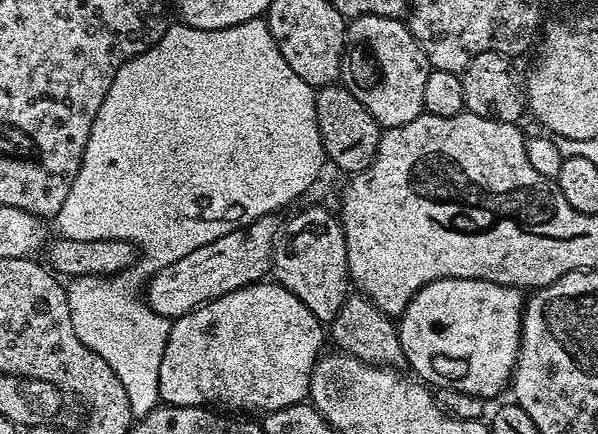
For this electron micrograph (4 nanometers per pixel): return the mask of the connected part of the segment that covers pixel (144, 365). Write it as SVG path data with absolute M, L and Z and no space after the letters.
M261 17L242 21L242 25L230 25L230 29L194 29L187 23L180 21L170 25L166 33L146 53L126 61L118 69L98 113L94 117L94 125L90 129L90 137L86 141L86 149L82 157L82 165L74 177L74 185L70 185L70 193L66 193L66 201L62 201L62 209L54 216L54 223L60 226L59 234L74 241L106 241L118 238L130 242L138 252L134 265L113 276L86 275L73 278L68 288L67 300L70 304L70 319L73 322L74 333L87 348L93 349L113 369L126 391L130 400L133 418L140 418L152 412L160 403L158 389L158 370L162 365L162 354L169 340L171 320L154 313L138 297L136 283L145 284L149 277L160 271L166 265L174 265L178 257L186 257L186 253L194 253L194 249L202 249L202 245L210 245L210 241L218 241L226 233L236 231L239 227L248 227L267 215L280 213L283 207L291 208L299 195L304 195L316 183L320 170L326 167L326 156L322 137L318 129L316 116L316 91L290 65L286 65L286 57L278 53L278 45L268 28L267 18Z

